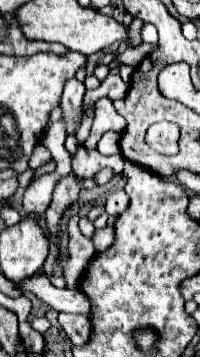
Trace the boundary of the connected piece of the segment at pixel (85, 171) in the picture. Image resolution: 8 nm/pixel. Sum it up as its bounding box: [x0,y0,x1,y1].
[73,146,124,180]

